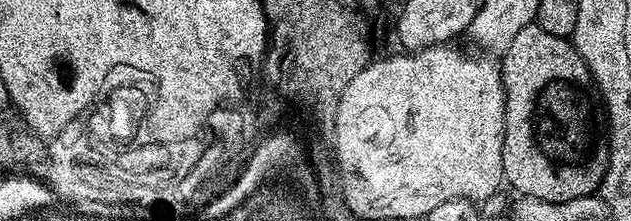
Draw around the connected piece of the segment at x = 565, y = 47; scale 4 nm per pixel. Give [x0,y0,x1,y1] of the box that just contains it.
[498,25,609,202]

